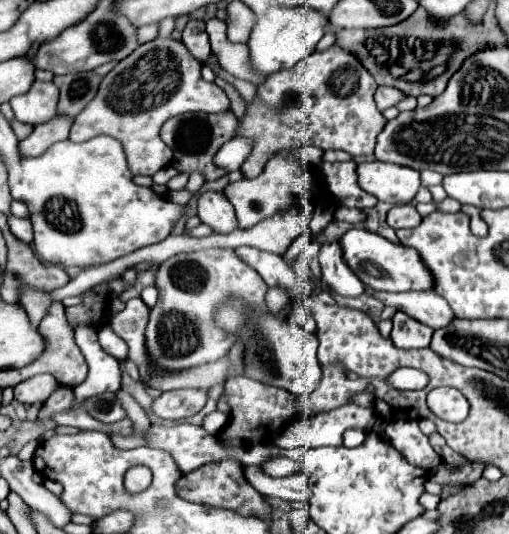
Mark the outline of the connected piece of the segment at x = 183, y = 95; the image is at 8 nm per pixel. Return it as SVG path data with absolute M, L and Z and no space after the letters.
M155 38L141 44L103 78L91 106L73 120L69 140L81 142L99 134L113 136L123 144L131 174L153 176L173 160L173 150L167 148L159 136L167 118L185 112L221 112L227 108L227 94L217 84L201 78L201 64L191 56L183 42Z

